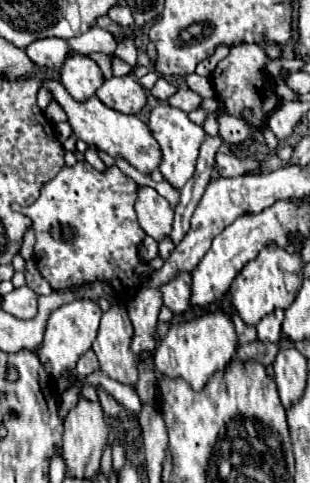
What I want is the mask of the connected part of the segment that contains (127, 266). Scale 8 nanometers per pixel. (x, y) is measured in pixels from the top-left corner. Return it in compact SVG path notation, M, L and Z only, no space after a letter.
M77 161L77 165L73 167L63 167L51 181L41 187L39 199L27 207L25 215L33 221L33 231L37 237L37 269L55 291L91 281L107 281L113 285L117 301L129 301L135 295L133 289L139 289L141 277L143 273L147 273L147 263L139 261L137 257L137 249L145 237L135 215L137 191L137 181L127 177L119 167L111 165L105 171L97 171L87 161Z

